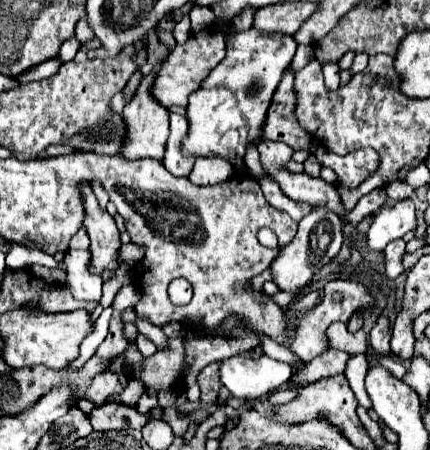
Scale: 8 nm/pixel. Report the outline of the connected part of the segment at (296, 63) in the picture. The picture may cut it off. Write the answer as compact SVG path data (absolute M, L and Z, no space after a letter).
M299 44L291 62L294 73L305 67L313 58L315 58L313 46Z

